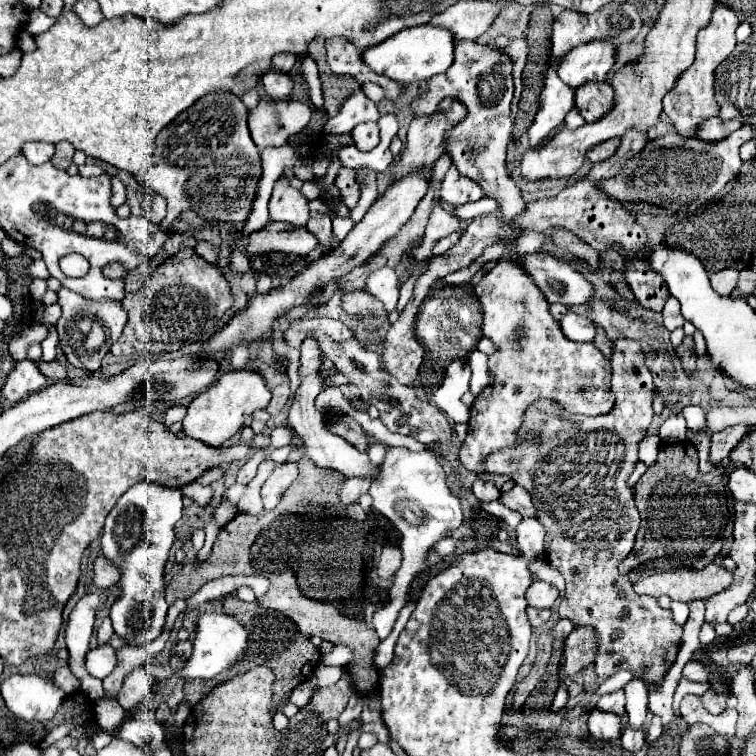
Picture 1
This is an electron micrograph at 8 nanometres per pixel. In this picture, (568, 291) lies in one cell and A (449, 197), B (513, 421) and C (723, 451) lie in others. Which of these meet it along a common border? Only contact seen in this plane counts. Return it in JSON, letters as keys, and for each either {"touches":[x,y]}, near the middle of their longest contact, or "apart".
{"A":"apart","B":{"touches":[533,280]},"C":"apart"}

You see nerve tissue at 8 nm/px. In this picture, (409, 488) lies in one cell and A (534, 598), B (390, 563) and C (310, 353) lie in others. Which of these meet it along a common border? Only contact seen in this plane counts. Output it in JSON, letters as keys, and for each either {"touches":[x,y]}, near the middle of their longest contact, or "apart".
{"A":"apart","B":{"touches":[400,563]},"C":{"touches":[378,475]}}

